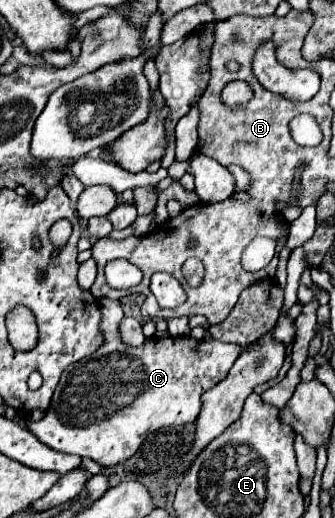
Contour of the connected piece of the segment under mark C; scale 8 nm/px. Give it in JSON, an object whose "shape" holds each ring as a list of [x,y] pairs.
{"shape":[[[101,298],[103,306],[103,334],[107,334],[107,342],[91,356],[67,366],[61,374],[57,390],[53,394],[51,406],[39,422],[29,422],[29,430],[49,448],[63,454],[77,454],[95,460],[101,466],[115,466],[131,458],[141,442],[159,428],[179,426],[187,422],[195,422],[201,412],[201,396],[221,382],[231,366],[235,364],[241,346],[229,344],[221,340],[197,340],[193,336],[169,336],[169,338],[151,338],[143,346],[135,348],[131,344],[123,344],[119,334],[121,316],[119,310],[123,306],[117,300]]]}

